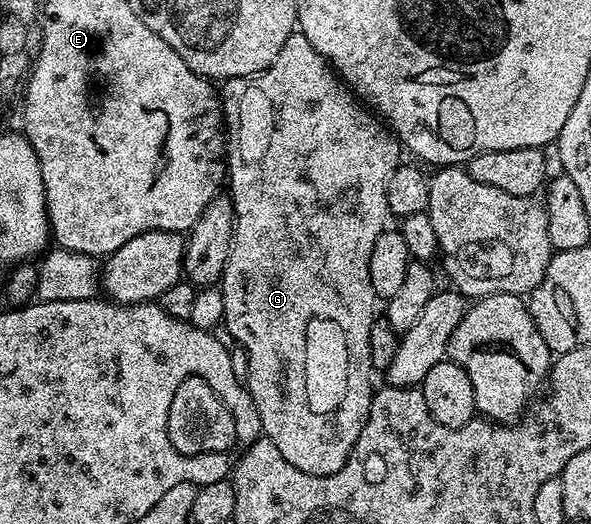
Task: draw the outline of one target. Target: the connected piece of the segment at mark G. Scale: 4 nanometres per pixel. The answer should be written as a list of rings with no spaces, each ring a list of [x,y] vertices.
[[[299,30],[294,31],[287,42],[283,42],[279,58],[275,58],[275,62],[271,62],[267,70],[256,72],[254,76],[240,76],[224,81],[220,85],[219,95],[223,115],[231,129],[227,136],[227,192],[233,202],[233,241],[219,281],[225,311],[223,322],[234,341],[245,347],[245,356],[249,359],[247,387],[255,402],[255,410],[259,410],[264,439],[275,442],[275,446],[279,446],[279,454],[283,454],[283,458],[287,458],[291,466],[299,466],[299,470],[307,474],[335,474],[335,470],[343,470],[363,430],[373,401],[375,369],[372,366],[369,341],[375,319],[375,297],[371,286],[371,250],[375,247],[375,238],[386,231],[385,220],[390,219],[387,178],[391,178],[397,165],[402,163],[403,145],[354,95],[349,85],[337,75],[333,65],[323,54],[319,54],[319,50],[315,50],[315,46],[311,46],[311,42],[307,42],[307,38]]]

